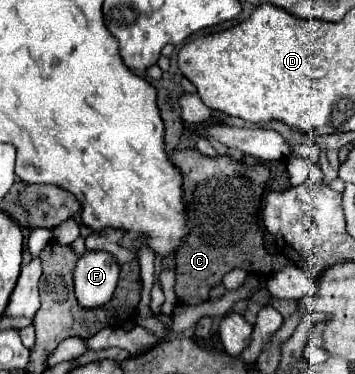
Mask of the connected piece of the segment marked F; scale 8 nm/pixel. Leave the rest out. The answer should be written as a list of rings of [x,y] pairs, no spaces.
[[[85,252],[75,266],[75,296],[81,306],[97,308],[111,300],[121,266],[109,252]]]

